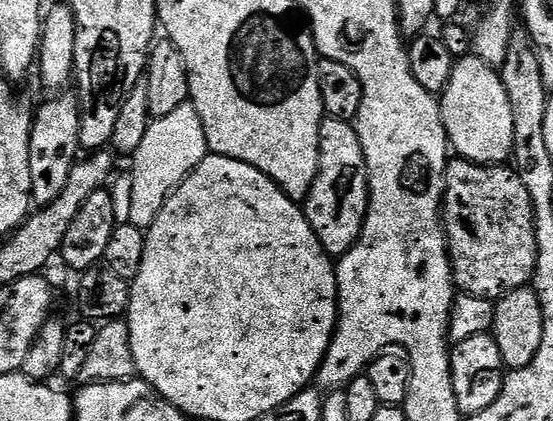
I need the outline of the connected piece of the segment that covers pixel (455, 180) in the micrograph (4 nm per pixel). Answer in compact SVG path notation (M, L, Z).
M455 159L447 166L447 182L443 192L443 229L447 232L447 250L451 252L451 270L456 290L474 297L498 299L514 289L531 284L537 263L535 216L529 191L521 183L514 168L502 165L475 165L472 161Z

